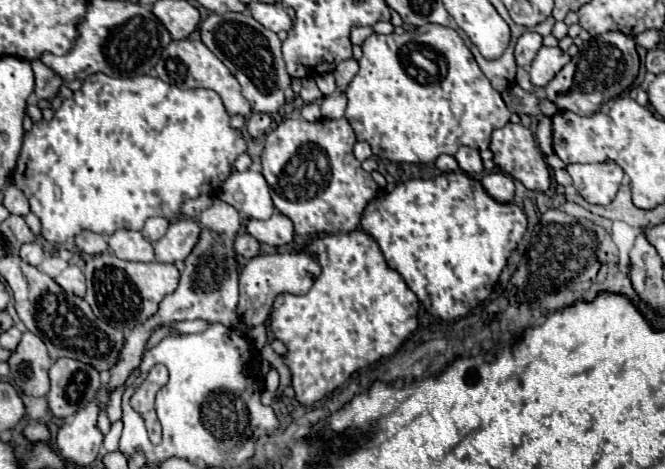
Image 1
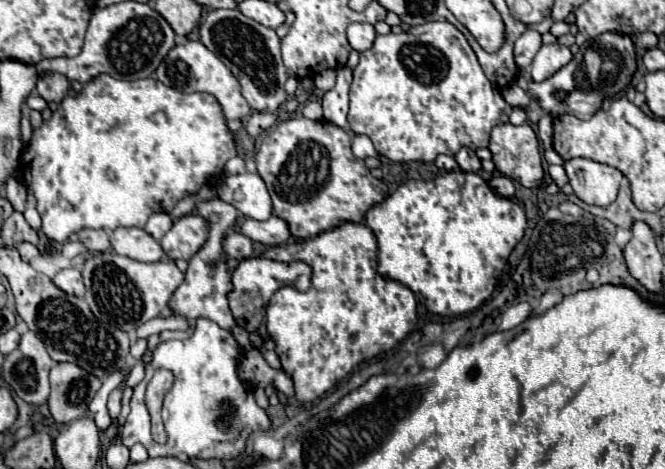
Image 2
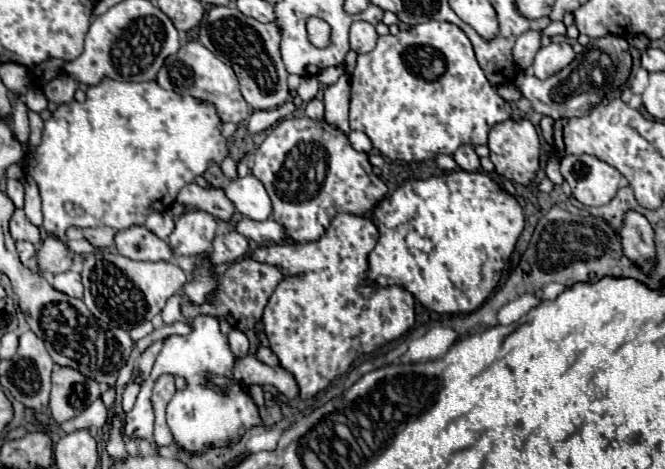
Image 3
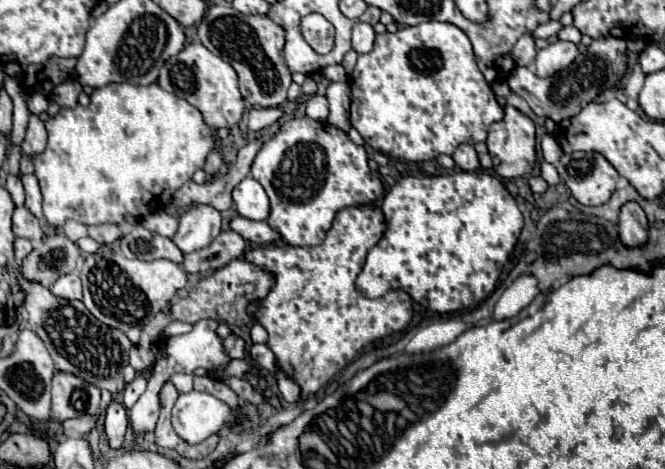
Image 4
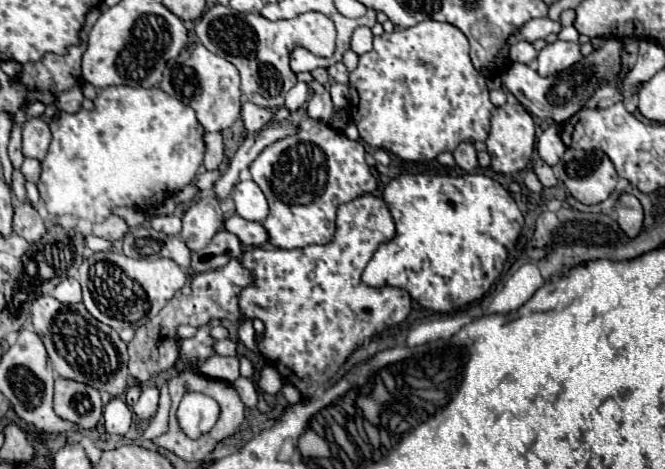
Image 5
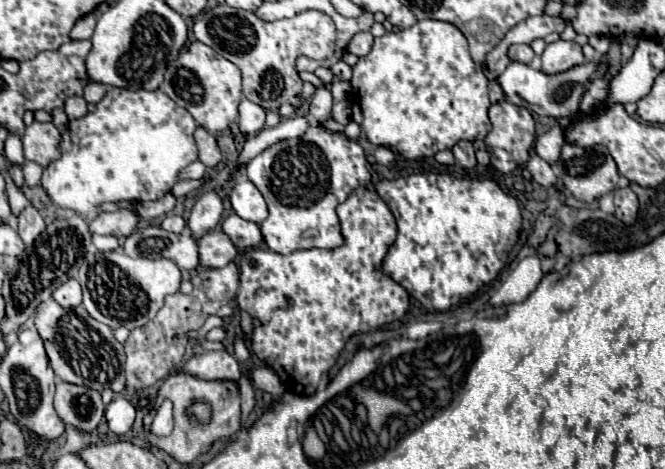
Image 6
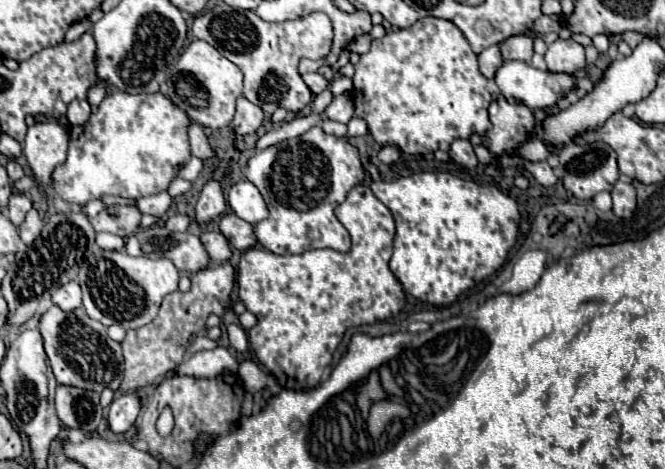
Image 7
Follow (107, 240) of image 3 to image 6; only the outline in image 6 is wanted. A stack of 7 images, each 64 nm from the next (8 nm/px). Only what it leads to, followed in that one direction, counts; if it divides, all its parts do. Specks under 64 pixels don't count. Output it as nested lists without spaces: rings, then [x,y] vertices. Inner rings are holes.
[[[120,210],[120,212],[112,212],[112,214],[104,212],[94,222],[90,222],[90,232],[126,238],[136,230],[136,222],[138,222],[138,216],[130,210]]]

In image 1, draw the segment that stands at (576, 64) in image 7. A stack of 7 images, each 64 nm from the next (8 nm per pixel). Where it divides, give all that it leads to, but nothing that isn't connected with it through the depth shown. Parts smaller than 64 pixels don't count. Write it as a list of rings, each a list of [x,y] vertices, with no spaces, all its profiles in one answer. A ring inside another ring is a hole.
[[[542,46],[536,54],[532,68],[530,68],[530,80],[532,88],[536,92],[542,92],[544,86],[570,62],[568,52],[562,52],[560,48],[546,48]]]

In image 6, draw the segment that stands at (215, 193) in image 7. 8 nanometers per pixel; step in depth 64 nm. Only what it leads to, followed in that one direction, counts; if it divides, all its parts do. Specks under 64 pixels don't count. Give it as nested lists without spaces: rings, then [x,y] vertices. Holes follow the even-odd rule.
[[[214,192],[202,194],[196,200],[196,204],[192,206],[192,212],[190,212],[188,220],[186,220],[190,236],[194,240],[200,240],[208,232],[212,232],[218,226],[218,222],[222,220],[222,212],[224,212],[222,200]]]

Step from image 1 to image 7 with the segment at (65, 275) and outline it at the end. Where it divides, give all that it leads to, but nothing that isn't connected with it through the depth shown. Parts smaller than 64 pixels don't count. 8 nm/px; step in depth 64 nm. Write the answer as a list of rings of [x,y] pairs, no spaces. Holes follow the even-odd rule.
[[[68,282],[64,286],[60,286],[54,294],[52,294],[52,302],[60,308],[64,308],[64,312],[72,312],[78,306],[82,306],[82,294],[80,294],[80,286],[78,282]]]

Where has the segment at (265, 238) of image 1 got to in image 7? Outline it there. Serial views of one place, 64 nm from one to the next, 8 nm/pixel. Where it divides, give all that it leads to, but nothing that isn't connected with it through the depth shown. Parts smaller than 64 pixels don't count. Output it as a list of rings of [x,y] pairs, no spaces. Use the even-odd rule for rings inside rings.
[[[224,214],[220,220],[220,232],[228,238],[228,242],[238,248],[238,250],[248,250],[252,248],[258,238],[254,234],[254,226],[242,218],[238,218],[236,214]]]

